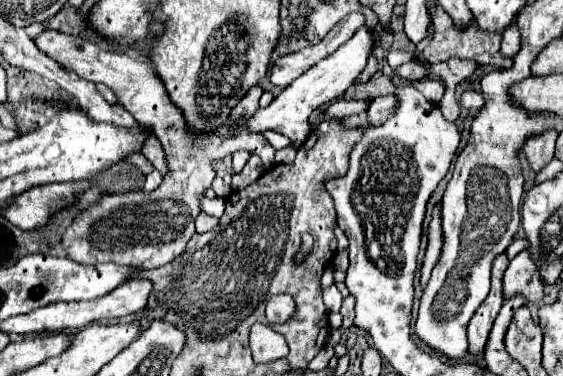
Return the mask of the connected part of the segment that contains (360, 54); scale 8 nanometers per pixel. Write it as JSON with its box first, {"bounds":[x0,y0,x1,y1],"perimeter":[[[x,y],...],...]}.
{"bounds":[247,25,379,149],"perimeter":[[[363,25],[347,43],[343,43],[343,47],[339,47],[333,55],[329,55],[327,59],[319,61],[317,65],[313,65],[309,71],[305,71],[301,77],[297,77],[291,85],[287,85],[273,101],[269,107],[259,109],[249,121],[247,127],[249,131],[255,133],[263,133],[267,129],[277,131],[285,137],[291,139],[291,147],[299,149],[305,139],[309,137],[309,115],[311,111],[327,105],[329,101],[341,97],[357,79],[357,75],[365,69],[369,57],[375,53],[375,49],[379,47],[379,33],[373,29],[369,29],[367,25]]]}

